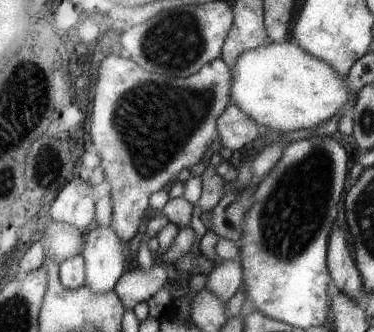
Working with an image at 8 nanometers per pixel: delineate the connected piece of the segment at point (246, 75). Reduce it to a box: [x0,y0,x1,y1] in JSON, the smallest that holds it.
[229,40,348,132]

